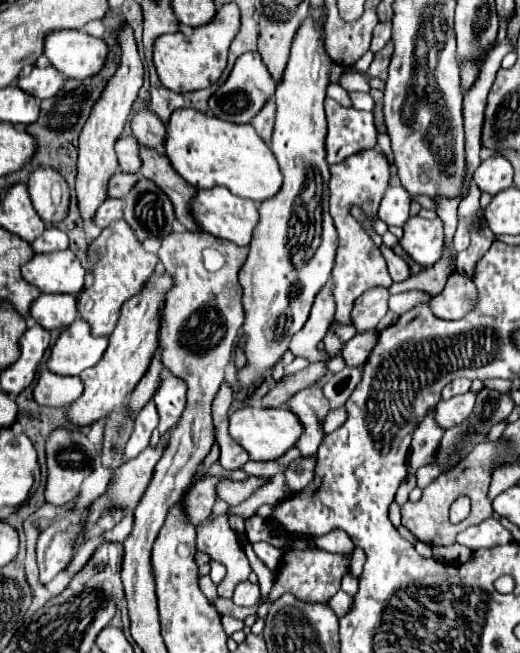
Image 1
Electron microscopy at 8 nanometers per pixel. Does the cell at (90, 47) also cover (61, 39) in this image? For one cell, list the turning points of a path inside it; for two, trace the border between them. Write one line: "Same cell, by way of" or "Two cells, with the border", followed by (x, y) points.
Same cell, by way of (72, 51)

